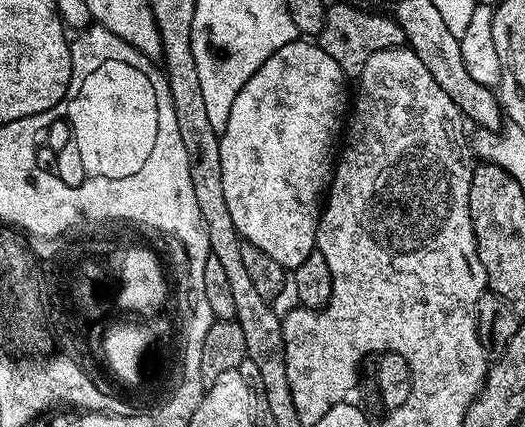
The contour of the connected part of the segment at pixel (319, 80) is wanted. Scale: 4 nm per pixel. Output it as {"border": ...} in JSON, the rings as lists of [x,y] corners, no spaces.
{"border":[[[298,40],[292,42],[290,46],[279,48],[272,54],[259,68],[259,72],[255,72],[255,76],[251,76],[251,80],[247,80],[247,84],[243,84],[239,96],[235,96],[235,104],[231,104],[231,116],[227,120],[224,130],[220,131],[223,196],[227,199],[231,220],[235,220],[235,228],[248,245],[263,248],[263,252],[267,252],[267,256],[271,256],[271,260],[275,260],[275,264],[284,266],[289,272],[296,270],[299,264],[303,264],[303,260],[307,260],[307,256],[311,256],[311,252],[317,245],[317,219],[321,217],[323,199],[326,197],[333,177],[335,151],[338,149],[339,139],[343,134],[343,119],[346,117],[347,107],[351,102],[350,91],[349,94],[345,91],[347,79],[345,73],[339,68],[339,64],[335,64],[335,60],[331,60],[331,56],[327,56],[327,52],[323,52],[320,45],[313,43],[312,46],[309,42],[312,41]]]}

